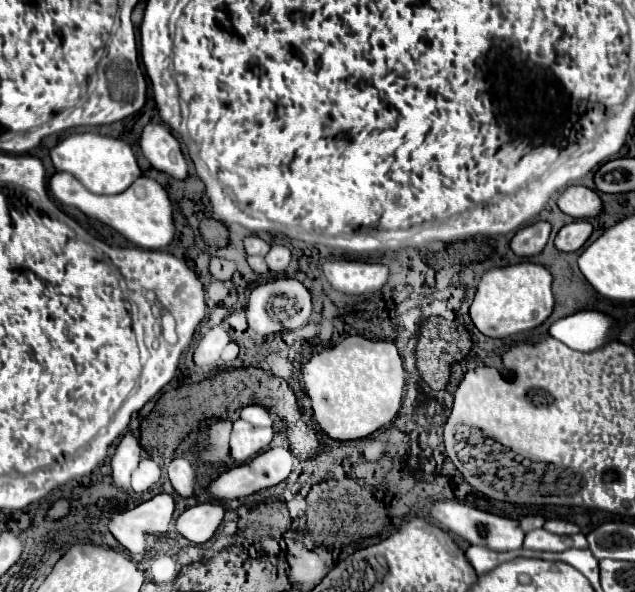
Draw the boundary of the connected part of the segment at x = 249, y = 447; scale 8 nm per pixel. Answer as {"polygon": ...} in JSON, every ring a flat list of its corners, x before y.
{"polygon":[[243,419,233,423,231,431,231,455,241,465,247,459,255,457,259,451,267,449,275,431,273,427,255,427]]}

